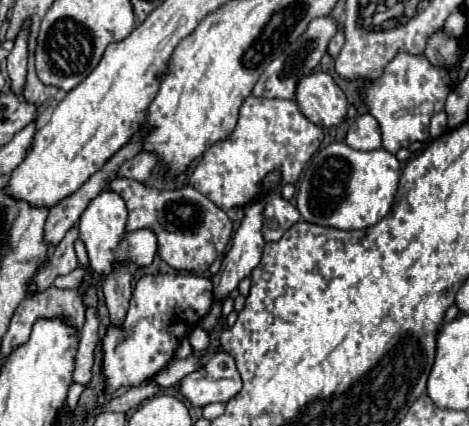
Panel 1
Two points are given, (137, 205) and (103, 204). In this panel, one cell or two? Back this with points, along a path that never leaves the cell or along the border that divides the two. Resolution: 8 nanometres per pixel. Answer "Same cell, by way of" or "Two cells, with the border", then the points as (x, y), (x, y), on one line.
Two cells, with the border (107, 188), (121, 195), (126, 204), (128, 210), (126, 229), (128, 231), (135, 231), (137, 228), (146, 228), (153, 231), (157, 239), (157, 252)

